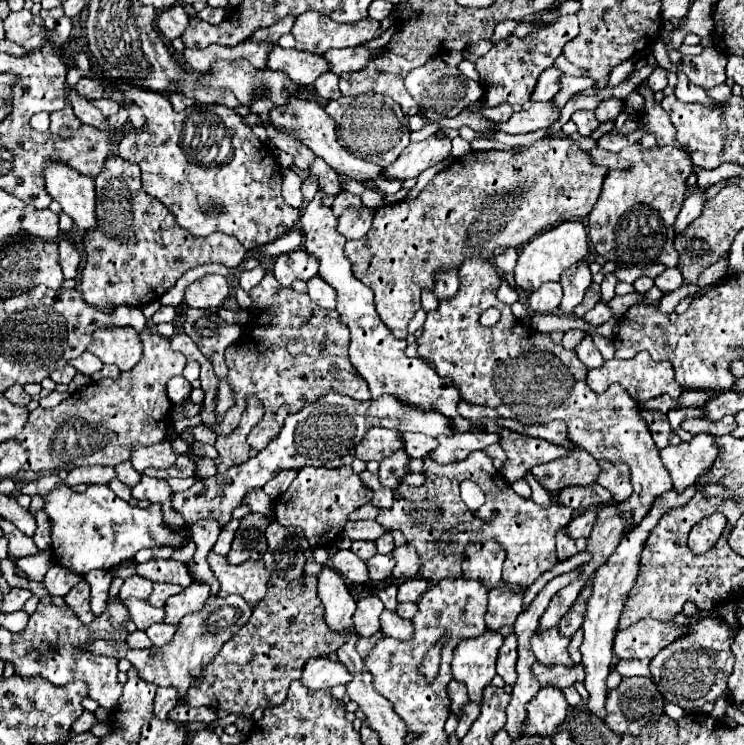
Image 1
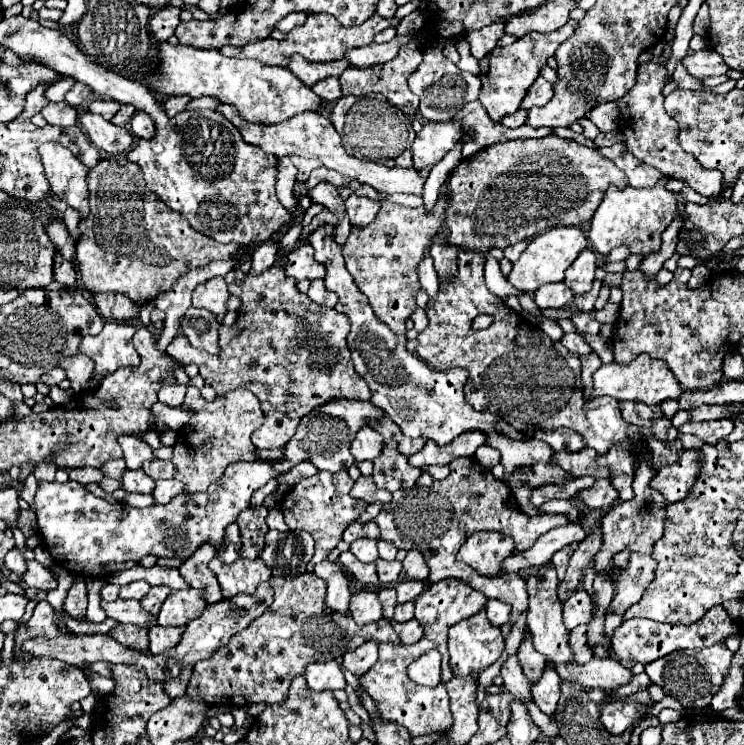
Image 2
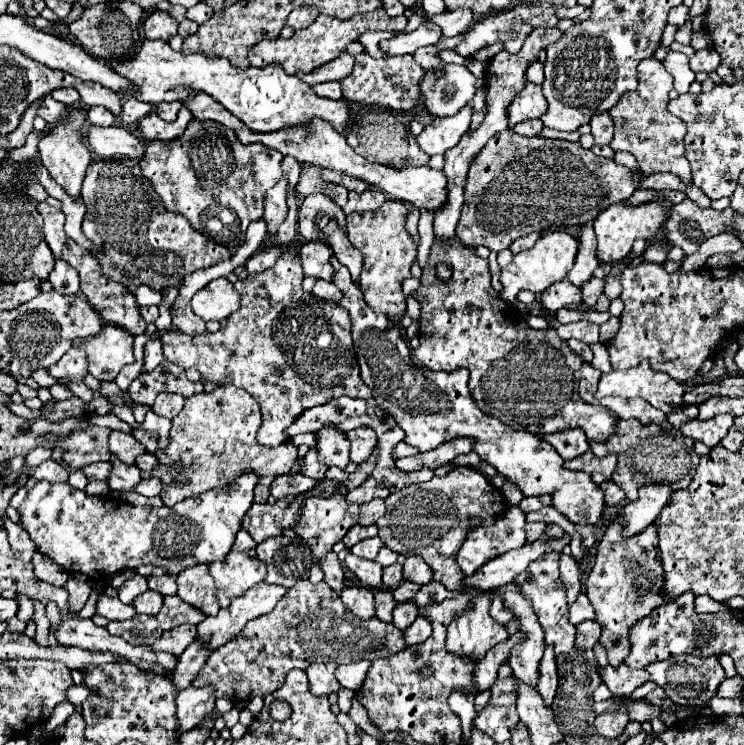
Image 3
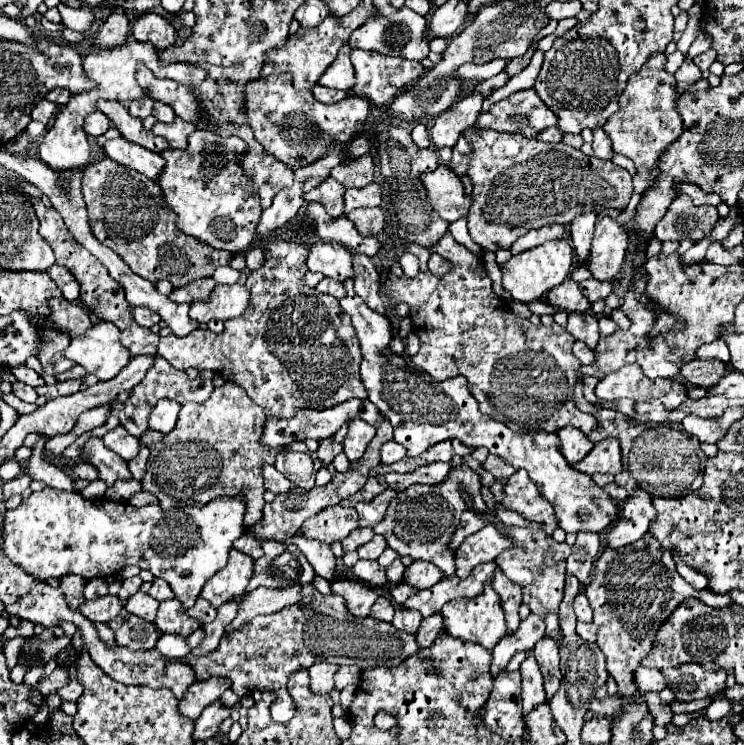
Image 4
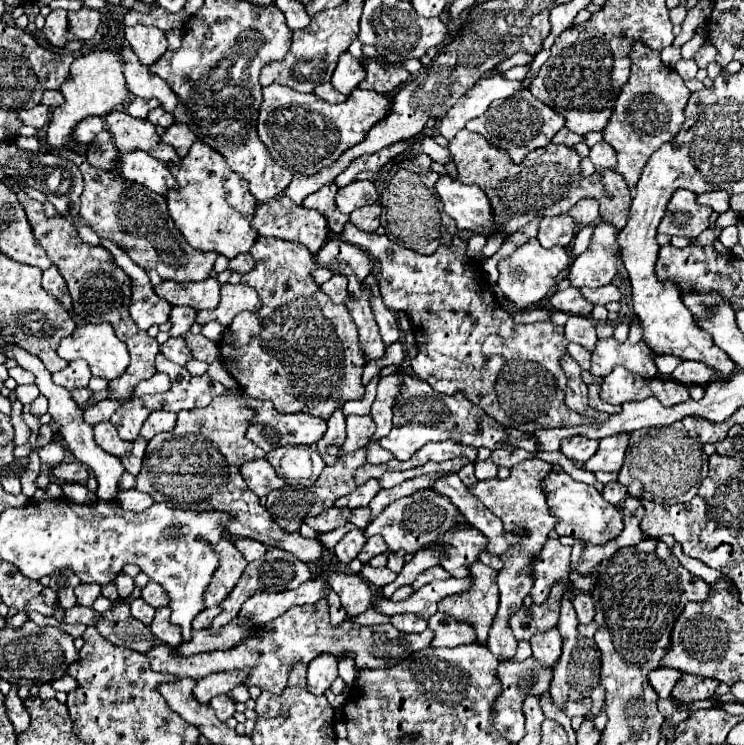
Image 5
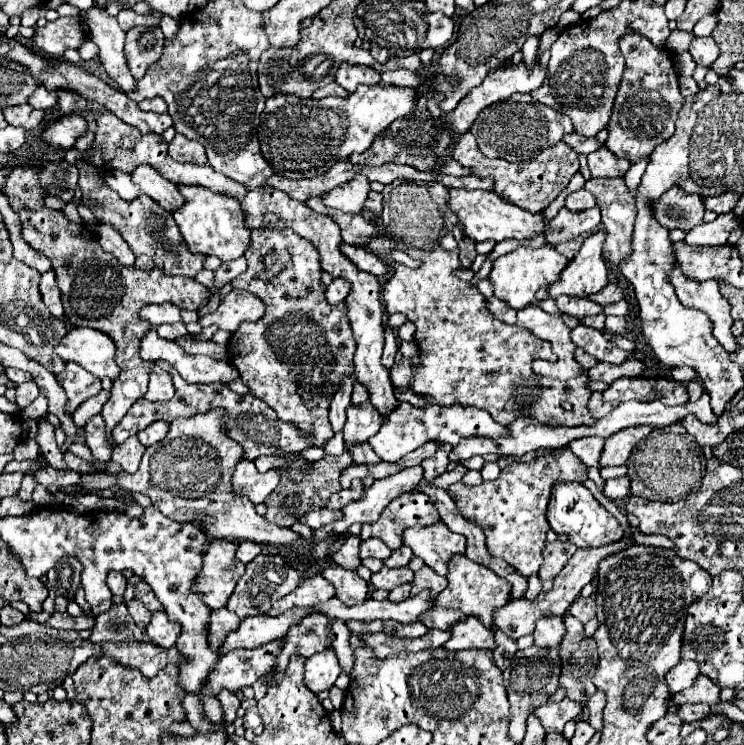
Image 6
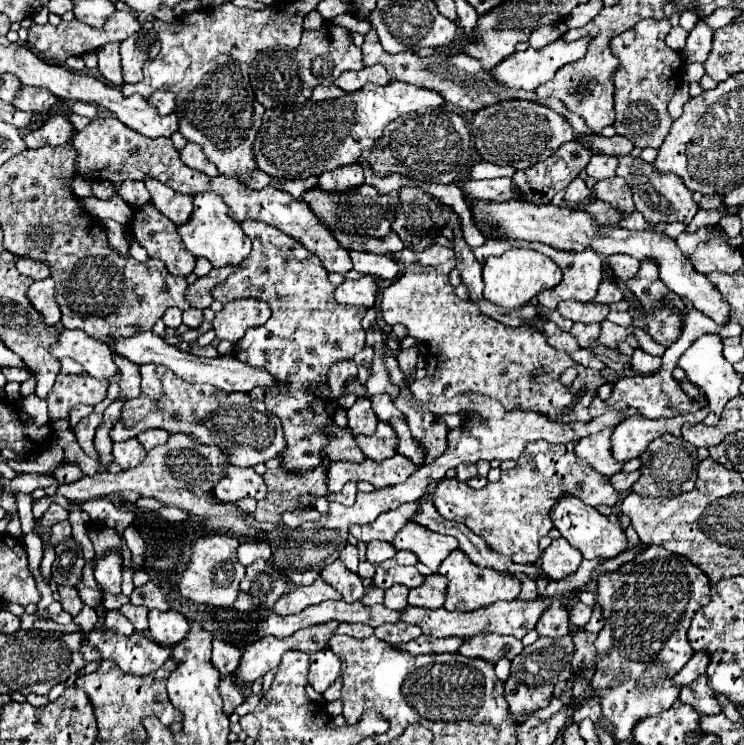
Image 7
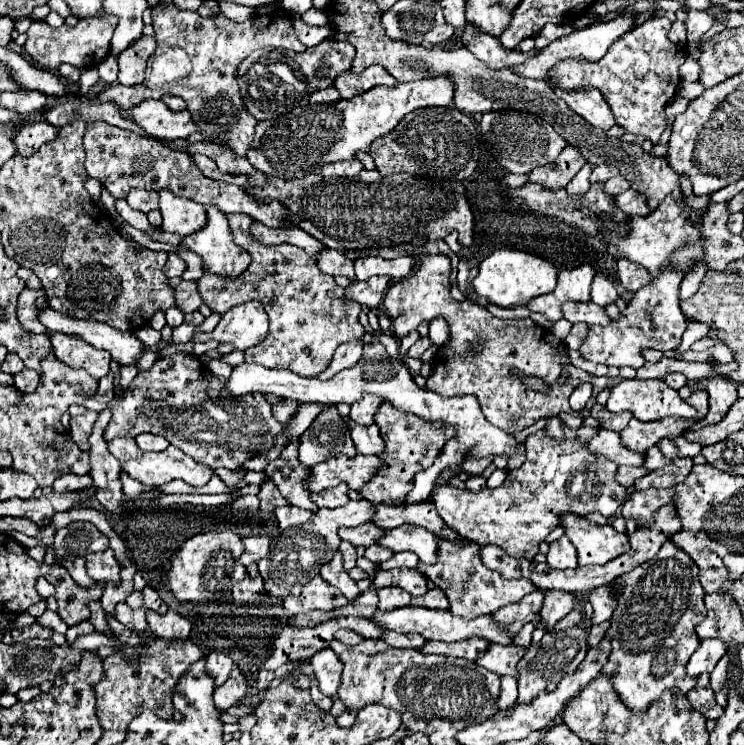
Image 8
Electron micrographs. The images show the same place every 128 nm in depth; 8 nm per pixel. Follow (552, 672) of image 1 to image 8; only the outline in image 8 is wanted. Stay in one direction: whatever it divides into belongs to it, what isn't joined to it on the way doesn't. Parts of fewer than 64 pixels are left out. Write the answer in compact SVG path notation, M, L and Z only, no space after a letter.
M708 638L700 642L700 648L692 654L686 670L690 676L698 676L702 672L712 672L716 662L726 654L726 644L720 638Z

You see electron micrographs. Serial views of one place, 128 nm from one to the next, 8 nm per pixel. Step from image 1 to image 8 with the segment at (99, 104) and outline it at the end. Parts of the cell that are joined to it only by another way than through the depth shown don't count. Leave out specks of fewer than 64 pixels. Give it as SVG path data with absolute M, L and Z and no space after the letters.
M38 122L32 126L24 126L18 136L14 138L16 154L18 156L32 156L44 142L50 142L56 138L56 128L48 122Z

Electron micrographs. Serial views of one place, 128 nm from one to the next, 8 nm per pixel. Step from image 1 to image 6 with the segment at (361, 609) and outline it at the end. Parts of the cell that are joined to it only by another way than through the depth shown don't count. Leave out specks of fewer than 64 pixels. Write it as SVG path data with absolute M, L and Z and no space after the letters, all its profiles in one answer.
M330 564L322 570L322 576L330 584L334 584L336 598L340 598L342 602L356 604L356 602L364 602L368 596L368 584L354 570L346 570L338 564Z

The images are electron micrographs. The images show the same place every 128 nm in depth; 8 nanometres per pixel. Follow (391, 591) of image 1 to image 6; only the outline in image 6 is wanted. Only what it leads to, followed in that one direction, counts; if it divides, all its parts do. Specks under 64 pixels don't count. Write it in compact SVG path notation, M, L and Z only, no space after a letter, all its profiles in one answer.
M346 622L346 626L354 634L374 634L382 630L382 622Z

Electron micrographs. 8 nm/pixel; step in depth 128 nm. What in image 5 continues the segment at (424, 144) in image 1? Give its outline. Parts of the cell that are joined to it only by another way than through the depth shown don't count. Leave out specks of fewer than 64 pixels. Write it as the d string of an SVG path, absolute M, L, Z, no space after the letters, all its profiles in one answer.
M494 72L490 76L480 78L476 86L472 86L440 120L440 134L446 140L452 140L458 130L464 128L464 124L472 118L482 116L488 106L498 98L508 98L518 90L530 88L530 80L518 80L510 82L504 78L504 74Z

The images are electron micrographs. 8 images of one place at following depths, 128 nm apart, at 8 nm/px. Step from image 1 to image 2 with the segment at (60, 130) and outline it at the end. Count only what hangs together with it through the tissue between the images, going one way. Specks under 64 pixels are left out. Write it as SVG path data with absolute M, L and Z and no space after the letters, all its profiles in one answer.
M50 102L48 106L44 106L42 116L52 126L74 126L78 120L76 110L66 102Z

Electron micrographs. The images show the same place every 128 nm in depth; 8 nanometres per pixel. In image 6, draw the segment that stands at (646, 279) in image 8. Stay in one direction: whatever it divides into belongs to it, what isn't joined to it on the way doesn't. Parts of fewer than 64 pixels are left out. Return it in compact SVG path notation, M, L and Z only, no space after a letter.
M592 178L586 182L586 190L594 194L600 210L602 210L602 224L606 226L606 242L604 242L604 258L612 264L620 264L632 254L632 230L634 230L634 220L636 220L636 202L634 194L628 190L624 178Z

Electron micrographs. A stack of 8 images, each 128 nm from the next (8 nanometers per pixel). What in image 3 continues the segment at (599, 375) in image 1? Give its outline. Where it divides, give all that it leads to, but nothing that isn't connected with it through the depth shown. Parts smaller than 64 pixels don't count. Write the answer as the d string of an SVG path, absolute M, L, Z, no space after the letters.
M640 362L636 368L624 372L612 370L600 378L596 398L622 396L622 398L644 398L654 408L670 414L676 406L682 406L684 386L668 374L656 374L648 362Z

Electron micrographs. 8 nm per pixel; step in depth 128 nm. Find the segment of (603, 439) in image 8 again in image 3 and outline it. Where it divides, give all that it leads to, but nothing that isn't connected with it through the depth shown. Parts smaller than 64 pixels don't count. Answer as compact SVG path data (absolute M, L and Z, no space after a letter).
M570 428L570 430L550 434L550 436L544 436L544 440L550 442L564 460L572 460L576 456L582 456L590 448L586 434L580 428Z

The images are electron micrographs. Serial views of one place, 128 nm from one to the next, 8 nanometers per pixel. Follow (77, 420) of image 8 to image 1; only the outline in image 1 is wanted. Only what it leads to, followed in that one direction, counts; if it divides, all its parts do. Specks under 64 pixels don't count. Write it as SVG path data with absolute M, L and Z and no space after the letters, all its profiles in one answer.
M158 442L158 444L152 444L152 446L134 444L130 462L132 462L132 466L138 472L142 472L148 466L152 466L152 468L168 468L168 466L174 466L176 458L178 458L178 454L172 452L170 442Z

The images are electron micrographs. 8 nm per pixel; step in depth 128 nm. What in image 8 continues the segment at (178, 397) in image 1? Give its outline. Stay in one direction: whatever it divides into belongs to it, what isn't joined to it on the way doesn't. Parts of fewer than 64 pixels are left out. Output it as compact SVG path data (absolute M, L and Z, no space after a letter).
M140 434L136 436L136 444L140 446L142 452L164 452L170 442L156 434Z

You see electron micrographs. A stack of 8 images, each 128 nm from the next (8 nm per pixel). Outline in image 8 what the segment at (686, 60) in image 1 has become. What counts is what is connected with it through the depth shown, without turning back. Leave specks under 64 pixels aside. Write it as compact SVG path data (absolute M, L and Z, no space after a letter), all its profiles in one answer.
M686 8L686 30L688 30L688 46L690 46L690 56L694 56L698 60L698 40L712 28L714 18L708 12L700 12L700 10L690 10Z

